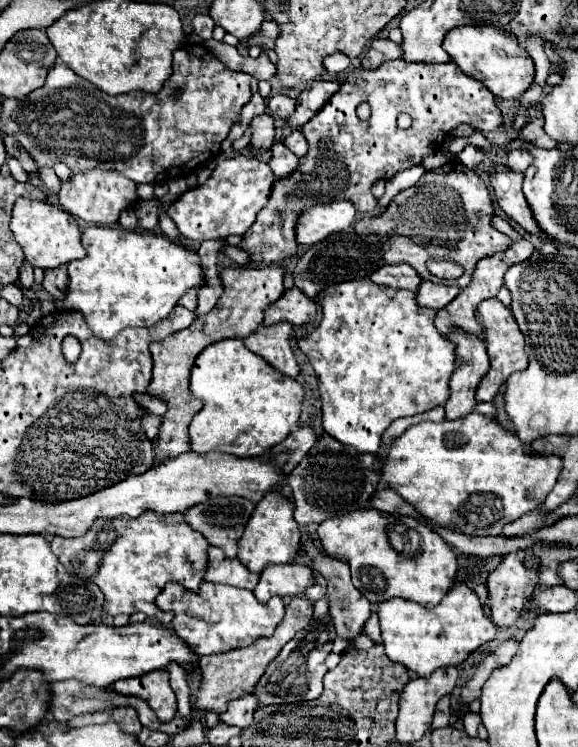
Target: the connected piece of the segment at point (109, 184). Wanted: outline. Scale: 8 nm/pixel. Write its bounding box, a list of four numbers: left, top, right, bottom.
[56,167,138,227]

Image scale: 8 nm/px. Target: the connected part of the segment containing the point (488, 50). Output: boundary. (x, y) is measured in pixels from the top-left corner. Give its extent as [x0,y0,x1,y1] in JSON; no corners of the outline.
[444,25,534,99]

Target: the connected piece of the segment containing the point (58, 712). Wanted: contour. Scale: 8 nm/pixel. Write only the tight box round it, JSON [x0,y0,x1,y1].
[48,681,162,729]

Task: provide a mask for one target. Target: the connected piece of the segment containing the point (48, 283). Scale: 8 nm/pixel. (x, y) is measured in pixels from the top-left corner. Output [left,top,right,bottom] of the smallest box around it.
[42,265,68,297]

